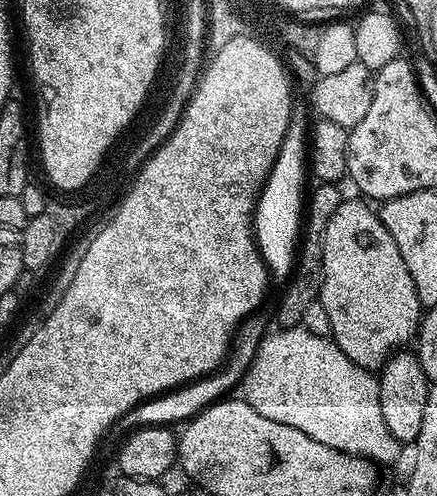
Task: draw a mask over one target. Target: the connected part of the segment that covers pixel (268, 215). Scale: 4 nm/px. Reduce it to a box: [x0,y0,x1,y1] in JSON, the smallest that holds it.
[255,93,311,280]

